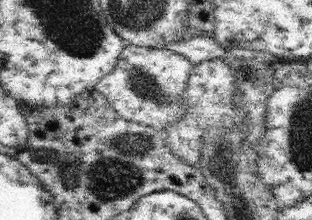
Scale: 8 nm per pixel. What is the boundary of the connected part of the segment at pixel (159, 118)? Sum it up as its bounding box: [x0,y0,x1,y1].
[96,44,191,132]

